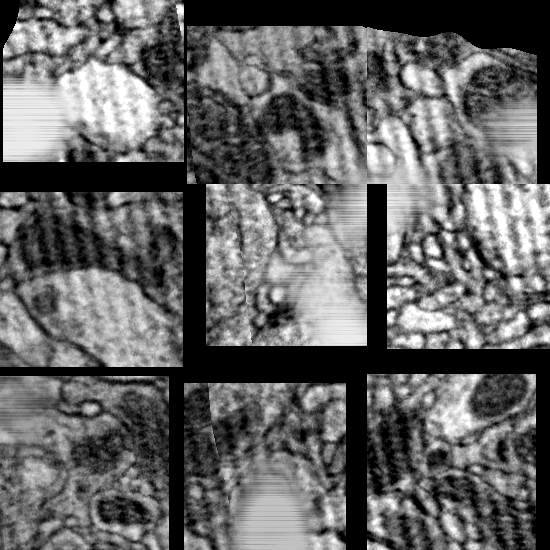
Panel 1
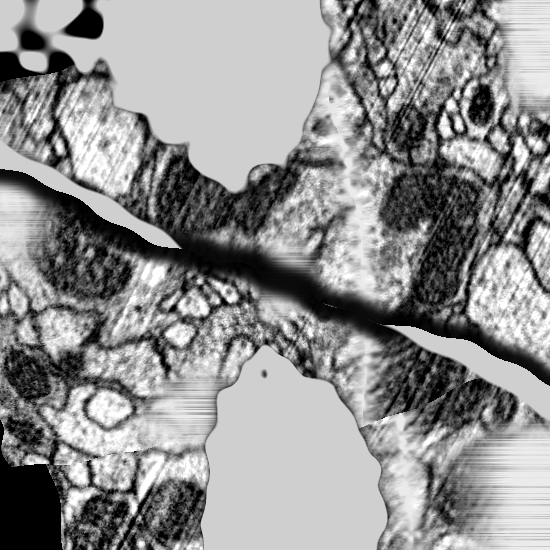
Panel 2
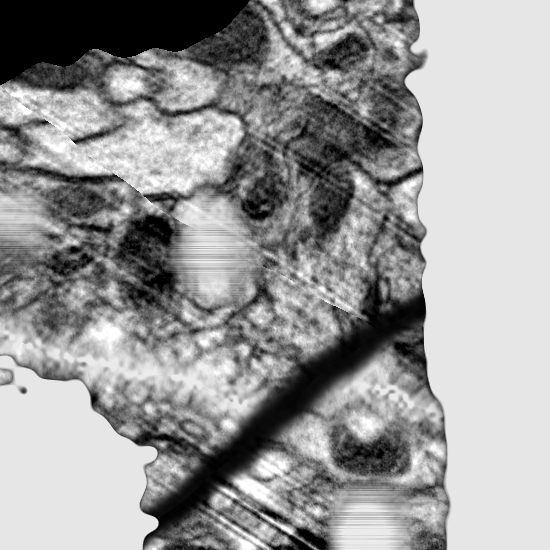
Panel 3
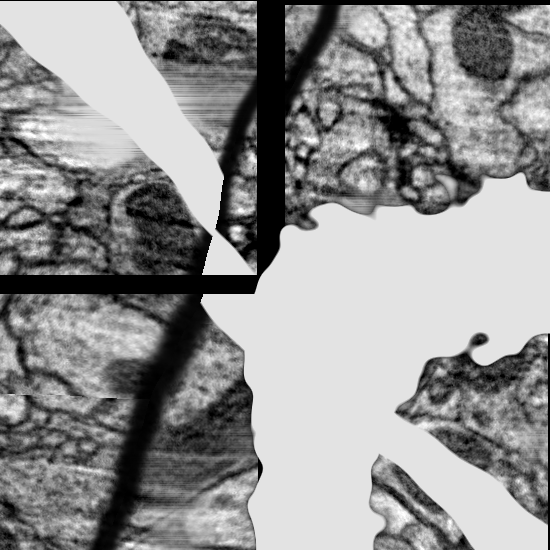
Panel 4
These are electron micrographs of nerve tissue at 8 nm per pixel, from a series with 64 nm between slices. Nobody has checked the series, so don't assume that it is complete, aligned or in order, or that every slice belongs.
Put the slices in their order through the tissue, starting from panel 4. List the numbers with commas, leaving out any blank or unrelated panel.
4, 2, 3, 1

